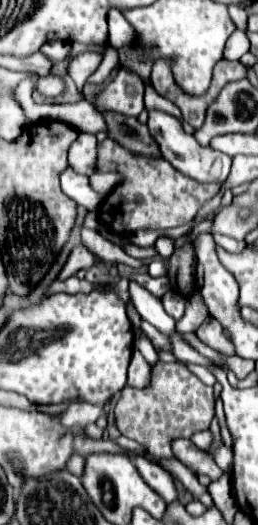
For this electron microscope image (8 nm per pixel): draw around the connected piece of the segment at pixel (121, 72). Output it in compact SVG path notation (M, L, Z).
M119 66L113 82L99 94L97 110L115 110L129 116L139 116L143 110L143 82L125 66Z

